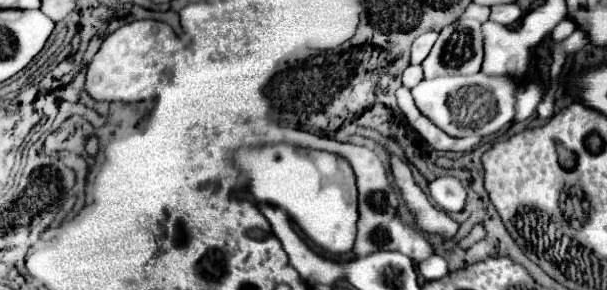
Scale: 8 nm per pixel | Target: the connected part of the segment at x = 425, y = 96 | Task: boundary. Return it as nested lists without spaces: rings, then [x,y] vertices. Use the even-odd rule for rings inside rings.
[[[475,73],[467,77],[449,75],[425,79],[417,87],[413,87],[411,93],[419,111],[451,137],[469,137],[469,135],[485,137],[513,123],[515,87],[517,81],[511,77],[489,77],[483,73]]]

